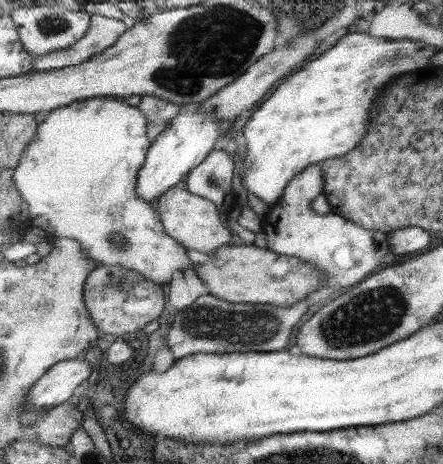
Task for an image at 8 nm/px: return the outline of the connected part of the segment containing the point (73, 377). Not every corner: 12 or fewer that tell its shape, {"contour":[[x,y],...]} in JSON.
{"contour":[[58,362],[37,382],[27,409],[72,404],[90,362]]}

